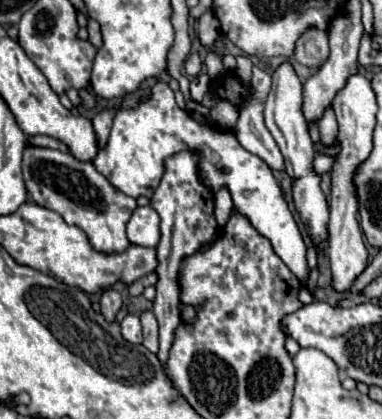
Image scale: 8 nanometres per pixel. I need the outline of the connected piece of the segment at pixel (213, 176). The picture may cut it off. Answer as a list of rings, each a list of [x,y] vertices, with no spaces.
[[[156,83],[152,87],[150,99],[140,103],[138,109],[118,109],[108,145],[98,151],[92,163],[122,193],[130,197],[152,197],[164,175],[164,161],[180,151],[198,153],[202,183],[214,193],[216,189],[220,189],[220,185],[224,185],[232,195],[234,209],[244,215],[252,223],[252,227],[272,243],[274,253],[300,281],[304,281],[308,277],[306,245],[288,209],[288,203],[282,197],[282,189],[272,175],[272,169],[268,169],[268,165],[260,161],[260,157],[248,153],[236,141],[236,135],[232,131],[222,131],[212,123],[200,125],[198,121],[192,121],[192,115],[176,105],[174,93],[168,83]]]

